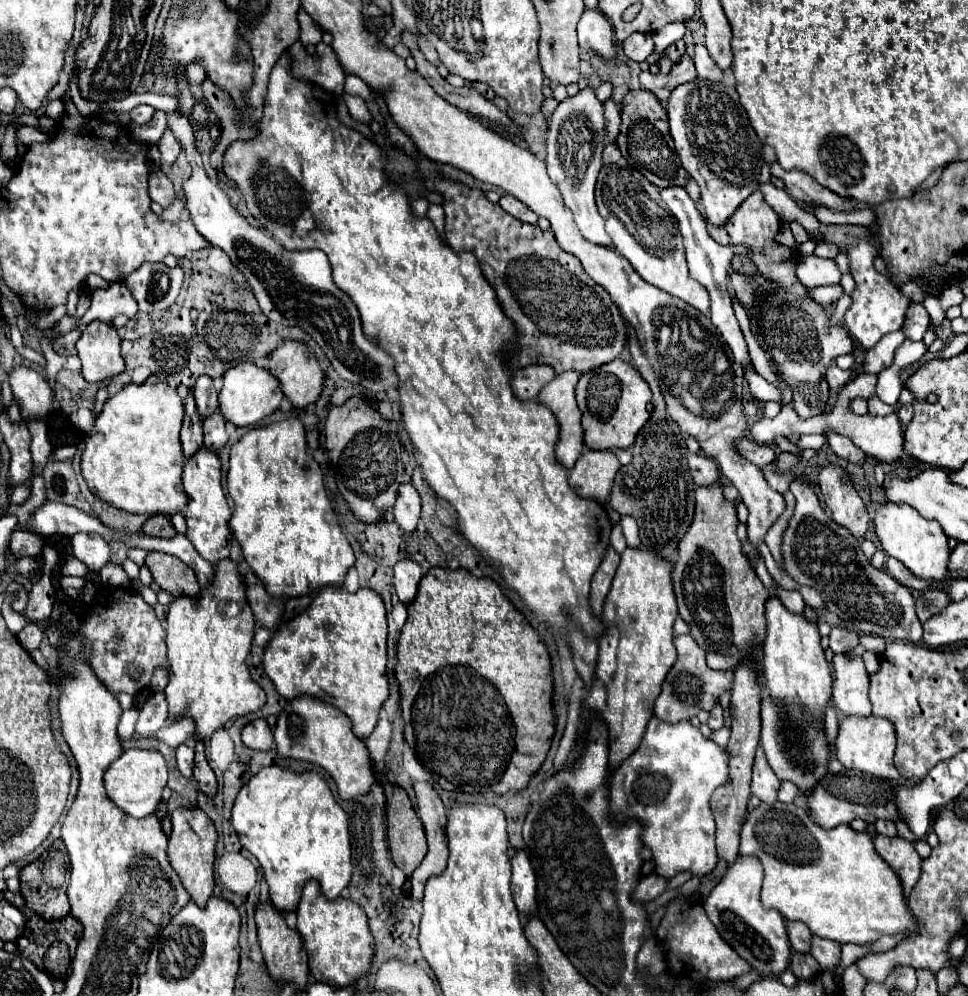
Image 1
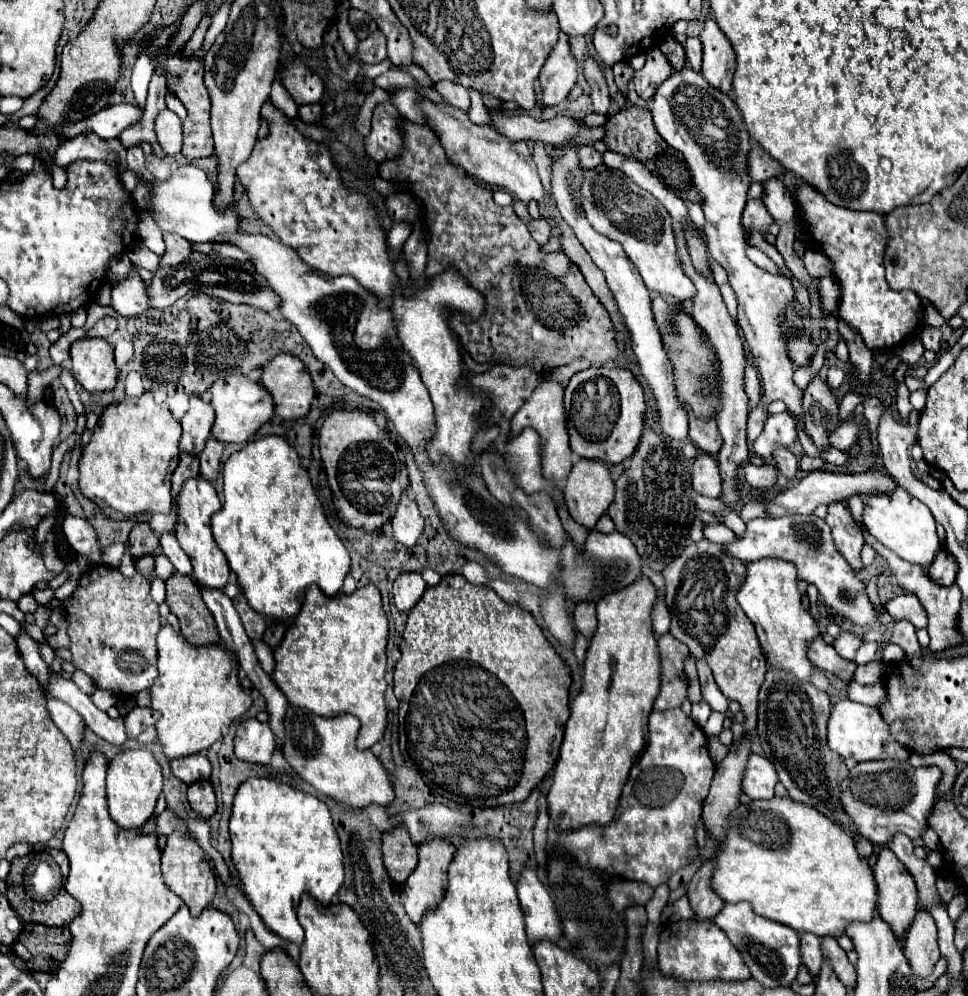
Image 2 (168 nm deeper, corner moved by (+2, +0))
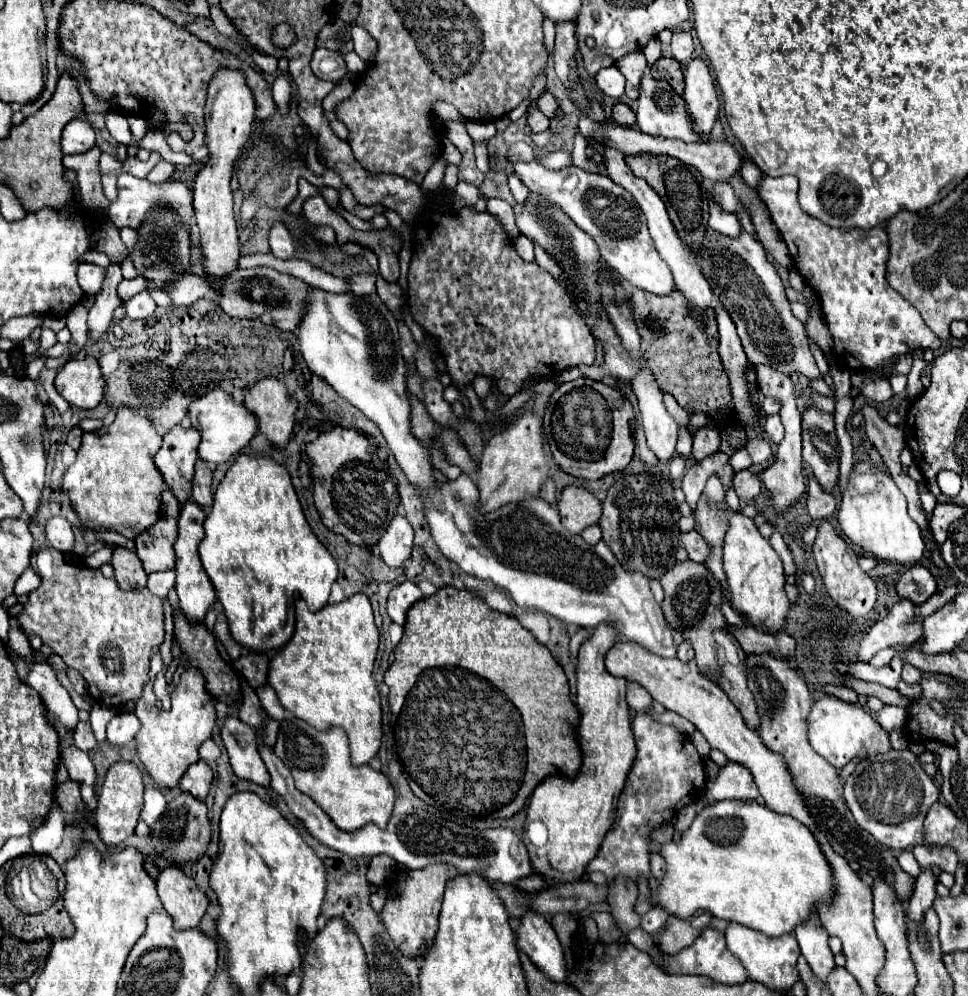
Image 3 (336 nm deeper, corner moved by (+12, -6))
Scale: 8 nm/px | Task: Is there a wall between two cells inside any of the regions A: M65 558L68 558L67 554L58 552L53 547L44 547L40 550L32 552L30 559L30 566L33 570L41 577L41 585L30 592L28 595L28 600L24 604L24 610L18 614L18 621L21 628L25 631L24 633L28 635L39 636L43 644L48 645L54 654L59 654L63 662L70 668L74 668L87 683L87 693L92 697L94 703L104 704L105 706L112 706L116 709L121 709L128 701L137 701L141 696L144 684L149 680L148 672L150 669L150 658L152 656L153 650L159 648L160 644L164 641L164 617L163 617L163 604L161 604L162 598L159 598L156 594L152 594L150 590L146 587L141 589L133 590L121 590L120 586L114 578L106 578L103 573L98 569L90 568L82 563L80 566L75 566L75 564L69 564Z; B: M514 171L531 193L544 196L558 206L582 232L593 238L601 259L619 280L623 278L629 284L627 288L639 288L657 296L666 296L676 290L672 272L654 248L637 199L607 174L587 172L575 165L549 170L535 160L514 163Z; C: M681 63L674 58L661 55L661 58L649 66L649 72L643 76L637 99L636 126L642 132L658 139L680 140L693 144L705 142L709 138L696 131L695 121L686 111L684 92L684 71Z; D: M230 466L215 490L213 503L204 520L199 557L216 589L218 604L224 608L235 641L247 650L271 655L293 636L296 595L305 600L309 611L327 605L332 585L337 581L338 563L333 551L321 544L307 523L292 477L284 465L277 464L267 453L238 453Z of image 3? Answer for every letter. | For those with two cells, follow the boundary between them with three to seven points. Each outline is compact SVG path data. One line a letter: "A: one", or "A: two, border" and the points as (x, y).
A: one
B: one
C: two, border (649, 73), (656, 78), (663, 78), (680, 94)
D: one

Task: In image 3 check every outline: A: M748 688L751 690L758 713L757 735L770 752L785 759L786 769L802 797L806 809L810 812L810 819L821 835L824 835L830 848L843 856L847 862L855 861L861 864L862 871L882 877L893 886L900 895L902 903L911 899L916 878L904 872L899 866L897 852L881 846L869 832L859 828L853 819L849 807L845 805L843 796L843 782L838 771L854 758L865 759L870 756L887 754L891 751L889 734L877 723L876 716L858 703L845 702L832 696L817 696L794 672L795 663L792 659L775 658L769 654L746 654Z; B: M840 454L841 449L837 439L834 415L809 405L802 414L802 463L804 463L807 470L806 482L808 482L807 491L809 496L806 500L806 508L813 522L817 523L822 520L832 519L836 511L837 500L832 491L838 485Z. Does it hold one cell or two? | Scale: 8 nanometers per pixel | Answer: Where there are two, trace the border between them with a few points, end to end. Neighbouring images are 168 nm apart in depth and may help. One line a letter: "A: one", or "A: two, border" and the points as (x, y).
A: two, border (817, 696), (812, 701), (806, 720), (808, 741), (838, 770)
B: two, border (807, 472), (809, 471), (827, 491), (832, 492)

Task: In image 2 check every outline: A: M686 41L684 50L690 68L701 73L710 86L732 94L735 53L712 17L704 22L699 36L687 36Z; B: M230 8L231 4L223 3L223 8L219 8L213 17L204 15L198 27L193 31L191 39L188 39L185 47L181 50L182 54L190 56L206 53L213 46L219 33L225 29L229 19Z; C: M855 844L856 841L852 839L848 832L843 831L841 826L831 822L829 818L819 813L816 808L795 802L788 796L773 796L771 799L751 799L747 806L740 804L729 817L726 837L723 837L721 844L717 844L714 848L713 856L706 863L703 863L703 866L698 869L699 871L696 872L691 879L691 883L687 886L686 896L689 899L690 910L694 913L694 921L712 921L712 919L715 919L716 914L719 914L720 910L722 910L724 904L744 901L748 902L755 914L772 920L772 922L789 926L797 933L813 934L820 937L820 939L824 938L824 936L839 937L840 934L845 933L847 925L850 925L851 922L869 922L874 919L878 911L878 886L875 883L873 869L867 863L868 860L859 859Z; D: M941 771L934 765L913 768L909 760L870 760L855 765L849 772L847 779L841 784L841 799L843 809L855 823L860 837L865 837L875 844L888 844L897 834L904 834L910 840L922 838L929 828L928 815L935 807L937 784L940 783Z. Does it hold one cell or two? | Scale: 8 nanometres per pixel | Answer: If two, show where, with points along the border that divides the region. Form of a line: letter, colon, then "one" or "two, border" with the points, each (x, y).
A: two, border (699, 36), (701, 43), (701, 72)
B: two, border (212, 17), (201, 45), (202, 53)
C: two, border (717, 846), (713, 856), (713, 872), (710, 876), (709, 885), (726, 902)
D: one

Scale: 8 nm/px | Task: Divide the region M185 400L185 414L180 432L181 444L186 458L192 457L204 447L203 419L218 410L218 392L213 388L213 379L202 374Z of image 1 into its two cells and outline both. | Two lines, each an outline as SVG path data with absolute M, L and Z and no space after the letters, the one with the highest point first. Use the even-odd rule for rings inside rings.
M205 374L198 376L192 392L197 404L197 411L202 419L218 410L218 392L213 388L213 379L210 376Z
M188 390L185 400L185 414L180 432L181 444L186 458L192 457L204 447L203 419L197 411L197 404L192 390Z

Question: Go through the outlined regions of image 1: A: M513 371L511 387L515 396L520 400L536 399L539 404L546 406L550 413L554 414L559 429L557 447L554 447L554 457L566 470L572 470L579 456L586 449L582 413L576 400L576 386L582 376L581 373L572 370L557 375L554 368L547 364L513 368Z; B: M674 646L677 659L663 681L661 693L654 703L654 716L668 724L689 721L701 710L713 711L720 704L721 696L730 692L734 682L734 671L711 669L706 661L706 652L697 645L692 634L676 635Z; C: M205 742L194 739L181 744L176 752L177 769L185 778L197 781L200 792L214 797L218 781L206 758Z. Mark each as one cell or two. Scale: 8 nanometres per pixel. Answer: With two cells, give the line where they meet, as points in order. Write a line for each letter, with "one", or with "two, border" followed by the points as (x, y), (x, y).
A: two, border (558, 375), (555, 375), (540, 388), (536, 399)
B: one
C: two, border (193, 741), (193, 760), (192, 778)

